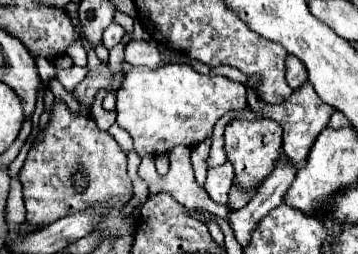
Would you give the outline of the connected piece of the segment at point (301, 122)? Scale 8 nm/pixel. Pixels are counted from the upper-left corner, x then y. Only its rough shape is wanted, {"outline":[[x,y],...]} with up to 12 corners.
{"outline":[[306,81],[280,105],[248,107],[284,129],[284,153],[298,167],[336,111]]}

